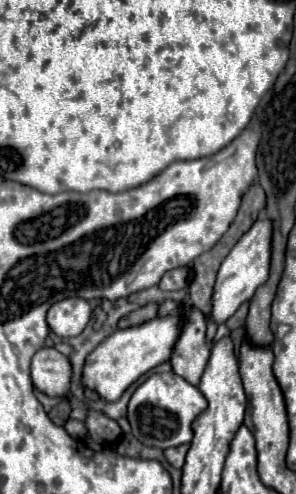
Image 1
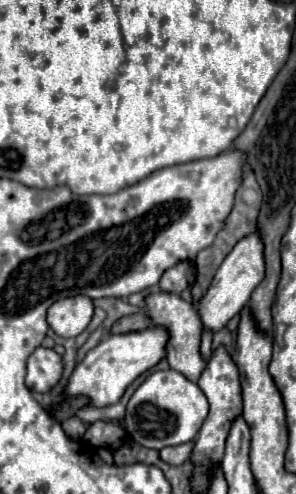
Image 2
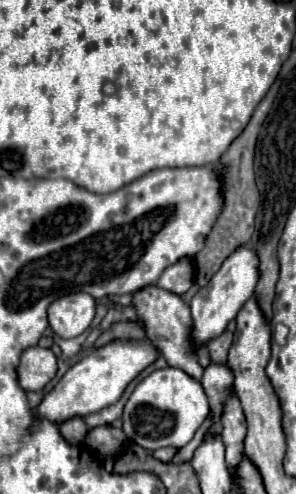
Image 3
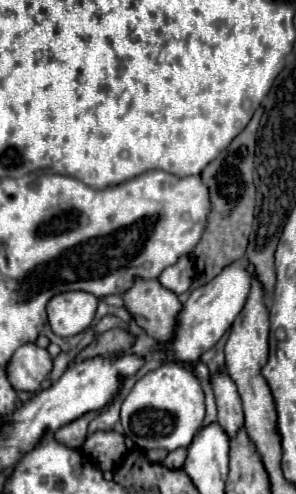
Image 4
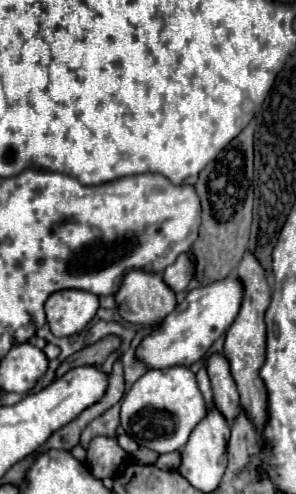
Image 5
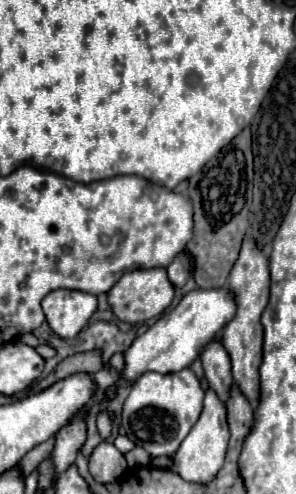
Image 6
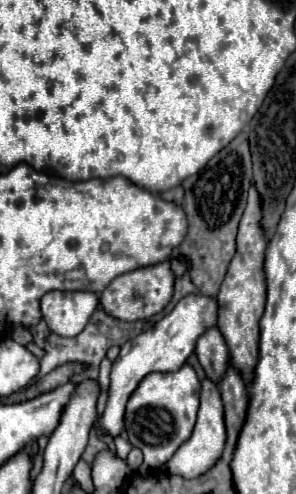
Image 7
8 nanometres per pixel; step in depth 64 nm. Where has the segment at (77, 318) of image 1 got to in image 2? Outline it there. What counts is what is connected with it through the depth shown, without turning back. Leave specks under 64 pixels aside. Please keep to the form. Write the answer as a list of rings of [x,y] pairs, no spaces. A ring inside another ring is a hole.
[[[88,296],[62,298],[48,308],[48,324],[58,336],[72,338],[86,330],[92,320],[92,312],[94,306]]]

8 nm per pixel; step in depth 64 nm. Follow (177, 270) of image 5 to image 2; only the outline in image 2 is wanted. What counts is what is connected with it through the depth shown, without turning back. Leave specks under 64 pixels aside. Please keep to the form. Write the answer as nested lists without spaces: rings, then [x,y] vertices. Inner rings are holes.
[[[180,262],[176,266],[172,266],[170,270],[164,272],[164,276],[160,278],[160,288],[164,292],[172,292],[172,294],[180,294],[182,290],[186,290],[190,286],[192,280],[192,264],[190,262]]]

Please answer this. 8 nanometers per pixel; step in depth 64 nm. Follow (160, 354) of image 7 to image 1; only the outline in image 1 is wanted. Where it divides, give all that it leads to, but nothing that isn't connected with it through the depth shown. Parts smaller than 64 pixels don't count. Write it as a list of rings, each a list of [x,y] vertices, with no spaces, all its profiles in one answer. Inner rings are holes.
[[[268,218],[256,220],[254,226],[236,242],[236,246],[230,250],[230,254],[224,258],[218,270],[210,320],[214,320],[216,324],[226,322],[240,308],[240,304],[250,300],[256,288],[268,280],[270,250],[272,250],[272,220]]]

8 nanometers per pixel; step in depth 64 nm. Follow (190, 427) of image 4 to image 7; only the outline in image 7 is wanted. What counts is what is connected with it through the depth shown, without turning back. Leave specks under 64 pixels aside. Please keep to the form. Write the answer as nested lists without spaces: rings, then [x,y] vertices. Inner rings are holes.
[[[184,364],[176,372],[166,374],[152,372],[144,376],[144,380],[128,398],[124,414],[124,428],[128,432],[130,444],[144,452],[144,464],[138,470],[140,474],[150,476],[158,472],[158,468],[172,458],[180,444],[188,440],[196,424],[198,406],[200,406],[200,380],[192,366]]]

